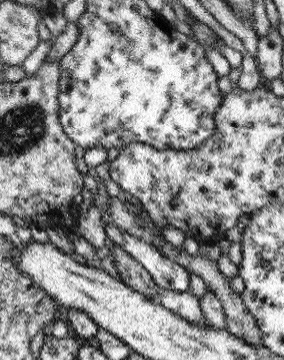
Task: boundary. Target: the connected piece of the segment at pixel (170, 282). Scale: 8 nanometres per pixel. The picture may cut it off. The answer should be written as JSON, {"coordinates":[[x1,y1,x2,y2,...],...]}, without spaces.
{"coordinates":[[103,223,103,227,104,234,109,240,139,263,158,288,169,289,176,293,188,291,190,273,184,266,164,257,153,245,133,235,122,233,120,229,108,223]]}

